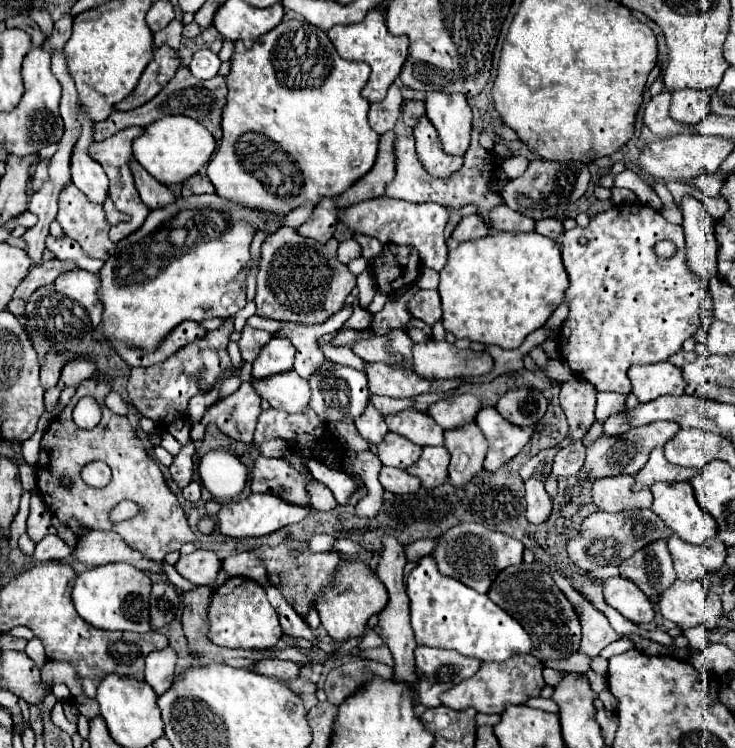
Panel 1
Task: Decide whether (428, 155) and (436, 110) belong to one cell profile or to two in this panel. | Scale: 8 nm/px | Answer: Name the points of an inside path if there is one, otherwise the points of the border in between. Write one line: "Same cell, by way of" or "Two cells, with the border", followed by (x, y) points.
Two cells, with the border (426, 116), (437, 130), (443, 151), (447, 155), (463, 156)

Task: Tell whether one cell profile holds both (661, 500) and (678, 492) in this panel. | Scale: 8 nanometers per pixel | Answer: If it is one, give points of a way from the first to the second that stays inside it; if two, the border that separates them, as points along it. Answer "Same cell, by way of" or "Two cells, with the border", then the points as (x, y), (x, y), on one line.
Same cell, by way of (669, 497)

